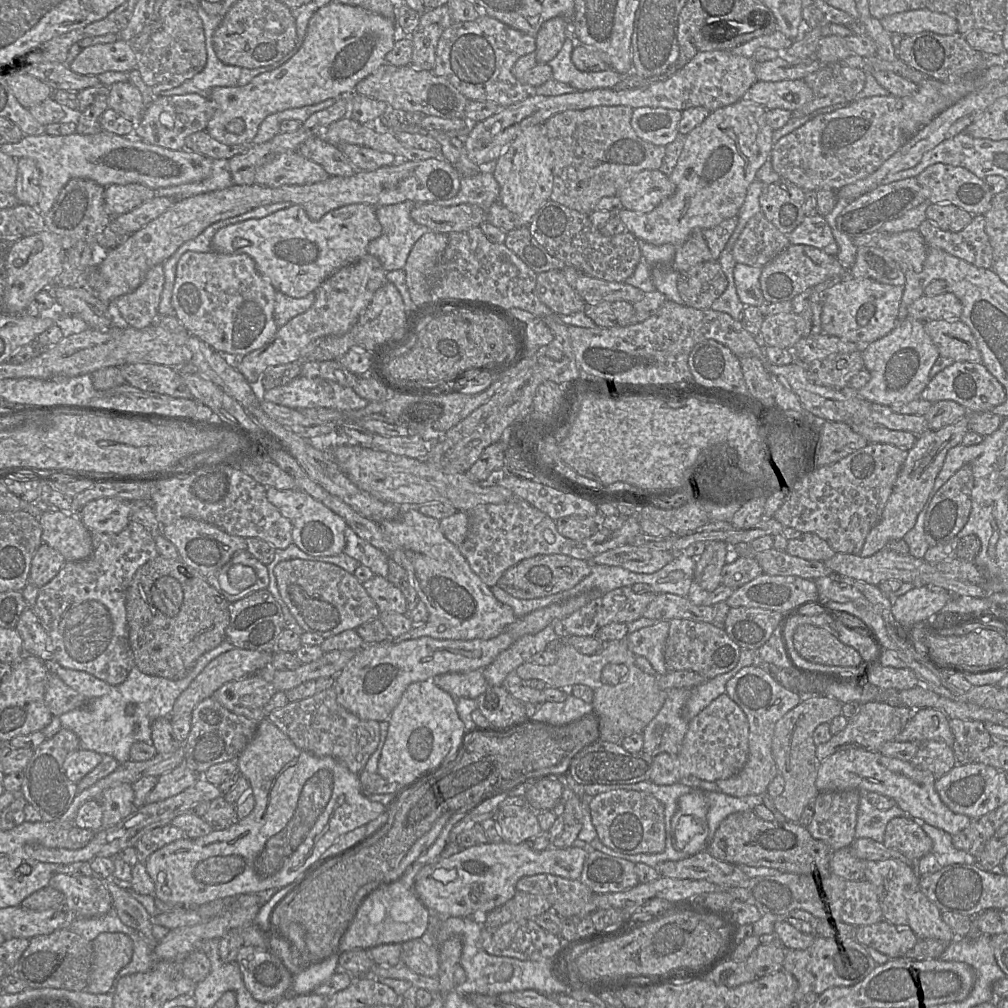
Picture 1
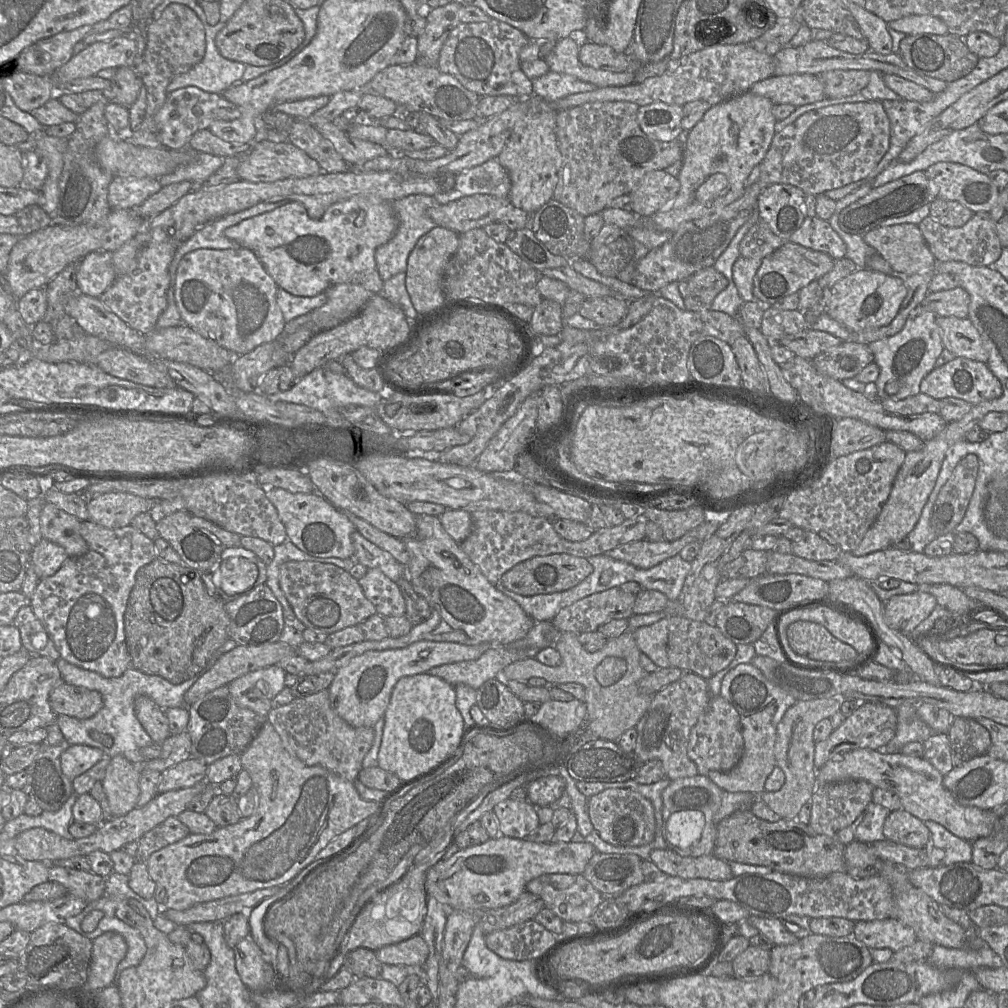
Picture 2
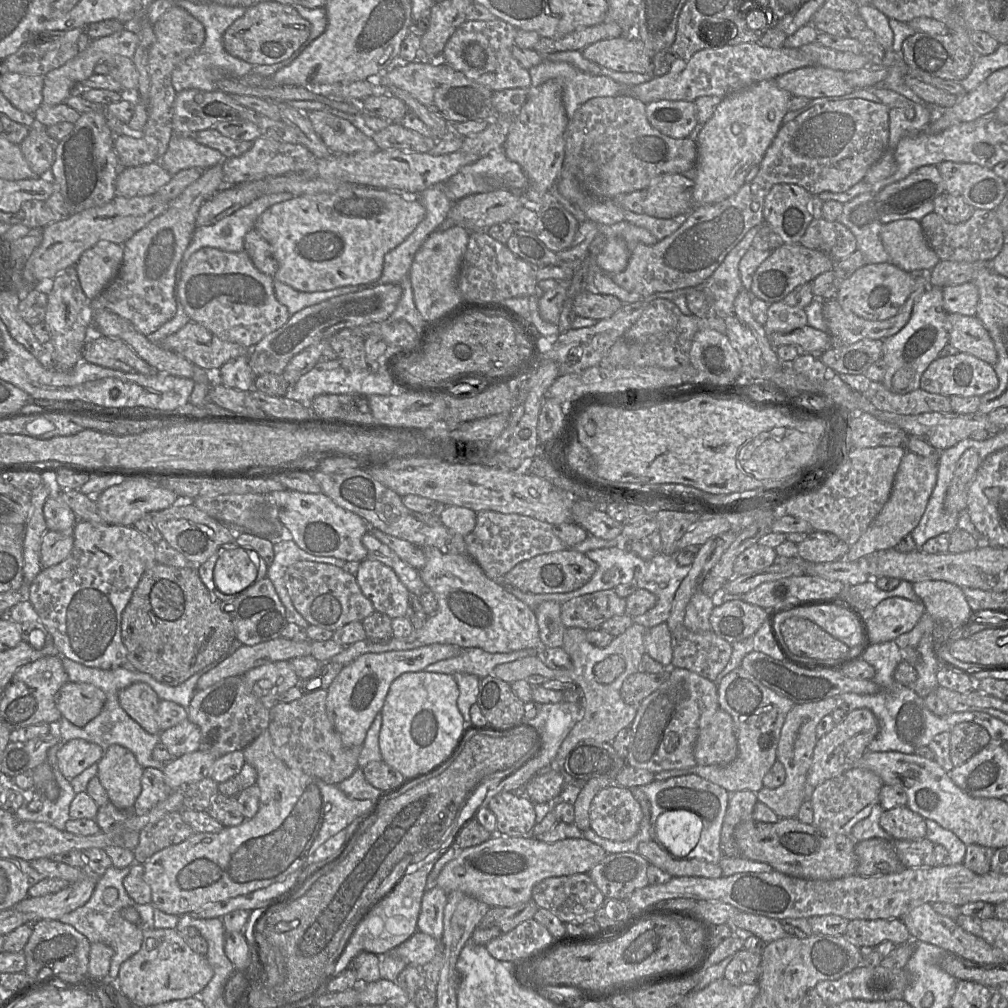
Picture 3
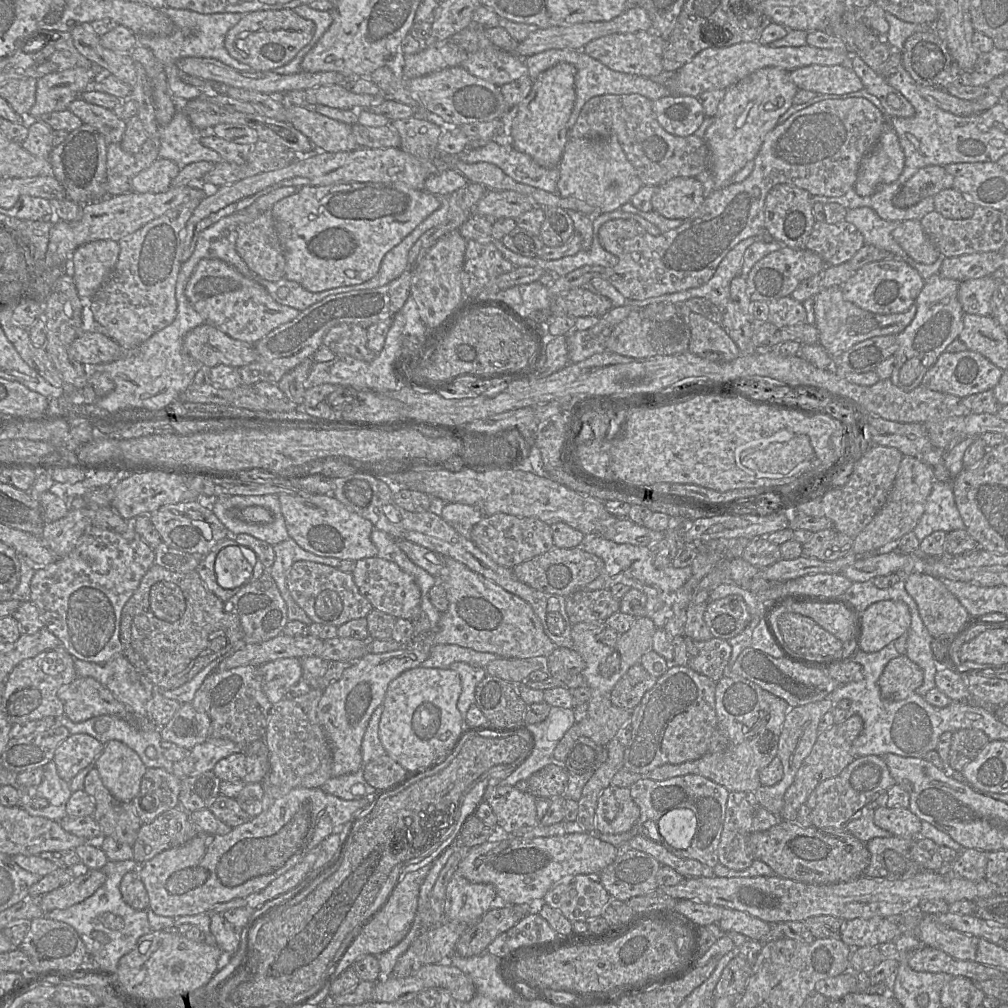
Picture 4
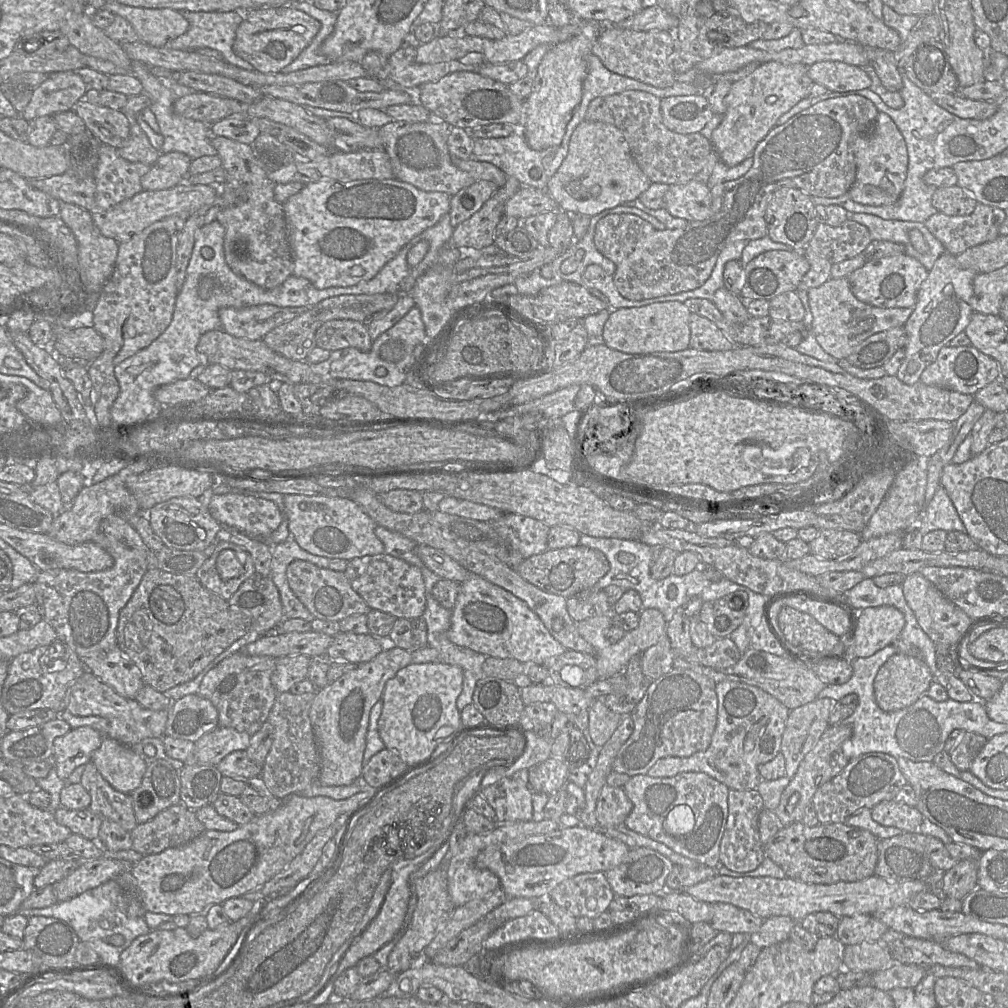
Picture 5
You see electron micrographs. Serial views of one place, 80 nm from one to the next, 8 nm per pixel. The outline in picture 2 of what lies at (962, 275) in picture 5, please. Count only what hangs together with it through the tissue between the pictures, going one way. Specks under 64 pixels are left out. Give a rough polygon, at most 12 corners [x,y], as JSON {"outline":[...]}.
{"outline":[[918,305],[900,332],[869,344],[876,399],[920,393],[944,349]]}

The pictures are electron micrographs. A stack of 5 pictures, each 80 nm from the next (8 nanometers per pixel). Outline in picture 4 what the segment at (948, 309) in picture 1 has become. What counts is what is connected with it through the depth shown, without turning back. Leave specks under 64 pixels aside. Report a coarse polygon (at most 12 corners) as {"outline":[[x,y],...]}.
{"outline":[[994,275],[962,281],[964,313],[991,315]]}

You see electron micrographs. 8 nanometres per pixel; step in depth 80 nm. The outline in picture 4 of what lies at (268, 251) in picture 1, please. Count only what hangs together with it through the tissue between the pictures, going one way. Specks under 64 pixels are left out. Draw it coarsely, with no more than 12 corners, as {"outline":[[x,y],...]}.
{"outline":[[399,182],[304,186],[270,212],[284,278],[358,285],[435,212]]}

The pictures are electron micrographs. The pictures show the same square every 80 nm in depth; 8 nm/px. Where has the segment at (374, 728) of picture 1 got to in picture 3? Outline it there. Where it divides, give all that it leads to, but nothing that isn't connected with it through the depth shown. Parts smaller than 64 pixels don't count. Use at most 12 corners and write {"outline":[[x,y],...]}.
{"outline":[[327,690],[270,709],[272,751],[338,784],[358,767],[326,711]]}

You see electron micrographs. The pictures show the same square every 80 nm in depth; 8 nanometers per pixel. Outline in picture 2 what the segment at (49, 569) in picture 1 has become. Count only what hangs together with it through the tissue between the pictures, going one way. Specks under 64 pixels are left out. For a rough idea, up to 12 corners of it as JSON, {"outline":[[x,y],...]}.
{"outline":[[45,538],[33,548],[39,579],[54,575],[69,558]]}

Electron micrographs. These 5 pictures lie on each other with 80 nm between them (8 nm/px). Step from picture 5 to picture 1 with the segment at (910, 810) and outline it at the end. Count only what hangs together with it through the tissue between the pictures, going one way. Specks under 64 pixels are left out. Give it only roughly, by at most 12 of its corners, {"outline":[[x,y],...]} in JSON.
{"outline":[[895,817],[884,845],[910,863],[932,852],[932,840],[913,819]]}

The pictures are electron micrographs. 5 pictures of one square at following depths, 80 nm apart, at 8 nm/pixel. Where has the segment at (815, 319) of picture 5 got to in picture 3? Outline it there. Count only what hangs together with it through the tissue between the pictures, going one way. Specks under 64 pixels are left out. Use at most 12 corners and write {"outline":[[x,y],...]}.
{"outline":[[915,275],[915,287],[899,312],[886,320],[863,319],[835,298],[822,301],[831,347],[864,339],[884,340],[909,321],[928,288]]}

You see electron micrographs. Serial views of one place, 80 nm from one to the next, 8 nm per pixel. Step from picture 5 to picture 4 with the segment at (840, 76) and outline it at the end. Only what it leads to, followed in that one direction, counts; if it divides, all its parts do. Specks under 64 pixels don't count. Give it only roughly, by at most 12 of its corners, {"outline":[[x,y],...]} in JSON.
{"outline":[[850,65],[790,72],[799,90],[847,94],[864,85]]}

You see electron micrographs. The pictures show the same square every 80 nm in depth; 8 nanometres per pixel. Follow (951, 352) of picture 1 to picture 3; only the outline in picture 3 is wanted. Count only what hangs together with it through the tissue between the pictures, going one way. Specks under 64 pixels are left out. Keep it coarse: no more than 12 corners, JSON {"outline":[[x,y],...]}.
{"outline":[[948,314],[949,344],[992,366],[993,340],[976,315]]}

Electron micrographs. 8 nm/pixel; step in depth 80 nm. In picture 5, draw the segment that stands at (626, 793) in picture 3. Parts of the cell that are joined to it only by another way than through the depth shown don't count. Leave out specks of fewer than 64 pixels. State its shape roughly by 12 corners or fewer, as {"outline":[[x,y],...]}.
{"outline":[[605,784],[598,826],[624,824],[633,804],[623,788]]}

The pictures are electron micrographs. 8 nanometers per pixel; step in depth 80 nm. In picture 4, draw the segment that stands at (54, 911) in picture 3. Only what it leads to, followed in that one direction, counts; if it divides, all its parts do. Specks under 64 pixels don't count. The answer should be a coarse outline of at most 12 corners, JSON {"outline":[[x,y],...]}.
{"outline":[[81,868],[73,879],[40,897],[45,912],[90,897],[103,870]]}

